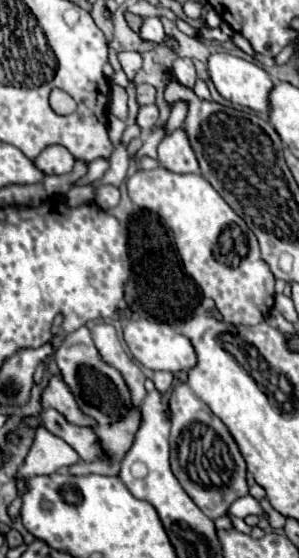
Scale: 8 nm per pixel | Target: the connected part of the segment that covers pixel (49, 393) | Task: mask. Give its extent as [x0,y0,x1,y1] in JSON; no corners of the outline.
[41,374,95,428]

